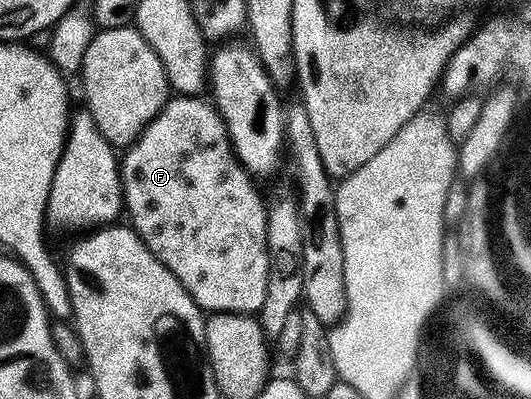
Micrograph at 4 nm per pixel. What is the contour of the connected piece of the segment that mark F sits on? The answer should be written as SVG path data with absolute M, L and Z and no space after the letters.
M175 94L173 97L167 99L166 103L160 109L160 113L156 113L156 117L148 124L147 127L142 130L140 137L135 143L130 144L129 147L125 148L124 154L120 159L120 170L122 173L122 198L124 200L124 211L128 216L130 214L130 219L128 219L129 226L133 227L135 233L142 238L144 245L148 245L148 249L160 260L165 267L176 276L180 281L180 285L184 285L184 289L190 296L194 298L194 302L202 308L203 312L206 313L217 313L219 311L231 311L237 315L254 315L260 309L260 305L264 303L264 292L268 289L268 249L266 248L266 208L267 206L262 203L262 195L258 192L258 187L255 180L252 178L249 171L241 163L236 156L234 156L234 146L230 143L230 134L226 132L226 123L220 117L218 108L214 106L213 102L207 101L205 103L205 98L199 97L197 95L179 95Z

